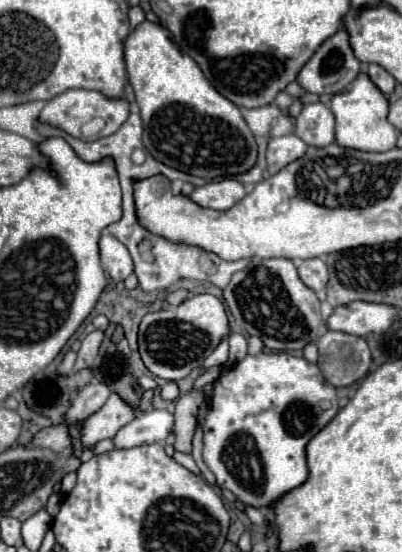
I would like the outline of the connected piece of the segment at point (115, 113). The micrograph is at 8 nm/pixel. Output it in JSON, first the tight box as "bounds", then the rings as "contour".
{"bounds":[40,90,130,138],"contour":[[[66,90],[60,96],[52,98],[44,106],[44,110],[40,112],[40,120],[42,122],[48,122],[52,126],[58,126],[58,128],[66,130],[68,134],[72,134],[76,138],[84,138],[80,128],[82,128],[84,122],[88,122],[92,118],[104,118],[106,120],[104,130],[98,134],[98,138],[102,138],[102,136],[114,134],[126,122],[128,116],[130,116],[130,102],[126,98],[108,98],[102,92],[98,92],[98,90]]]}

